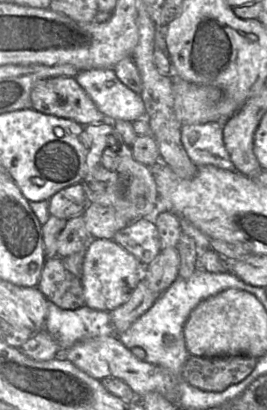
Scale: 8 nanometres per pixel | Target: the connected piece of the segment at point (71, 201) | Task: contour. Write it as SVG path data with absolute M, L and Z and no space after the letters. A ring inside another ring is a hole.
M76 183L55 193L49 200L49 214L68 220L82 214L88 202L81 183Z

